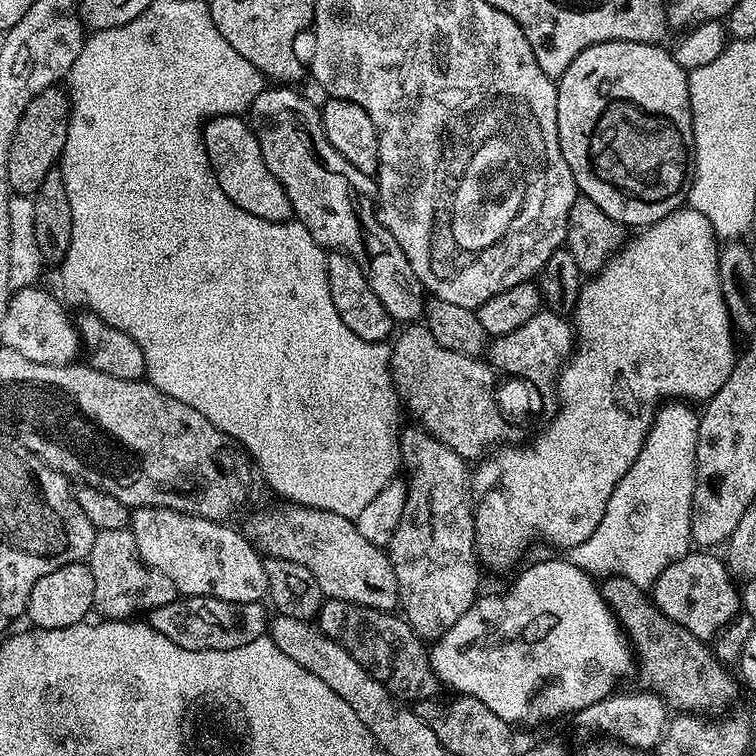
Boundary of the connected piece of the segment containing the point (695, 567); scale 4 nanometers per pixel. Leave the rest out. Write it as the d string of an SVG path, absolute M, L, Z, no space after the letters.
M690 550L678 562L670 562L662 574L652 583L650 595L653 602L670 618L670 622L678 622L690 634L699 640L711 641L711 636L716 636L732 619L741 611L741 589L727 563L720 560L708 550Z

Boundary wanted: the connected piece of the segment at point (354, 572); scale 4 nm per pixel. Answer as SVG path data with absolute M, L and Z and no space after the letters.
M291 502L281 503L281 508L268 508L265 512L256 512L248 520L248 528L246 527L246 535L257 549L265 557L273 556L274 558L286 558L286 562L298 562L298 566L306 566L306 570L310 570L310 574L314 574L314 582L318 582L318 586L323 590L327 599L342 599L348 603L356 603L362 607L372 607L374 610L391 613L398 604L398 582L394 578L394 570L392 563L388 557L387 551L378 545L368 544L366 538L362 538L356 529L355 519L343 516L342 514L334 514L326 510L318 510L317 508L305 508L302 504L294 504Z

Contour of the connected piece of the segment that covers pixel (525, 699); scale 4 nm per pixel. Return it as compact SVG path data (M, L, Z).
M560 558L560 560L540 560L537 564L532 564L512 585L509 586L505 592L500 592L497 596L487 596L487 594L481 595L478 599L472 603L470 610L466 610L466 614L462 614L462 618L458 618L458 622L454 622L454 626L450 626L450 630L446 630L446 634L442 634L438 637L437 640L431 645L428 660L432 664L432 669L434 674L440 679L441 685L447 686L448 684L453 689L453 693L462 695L462 696L473 696L478 698L478 702L486 702L486 706L490 706L490 710L494 710L494 714L498 714L498 718L502 718L510 726L517 726L516 724L540 724L543 720L556 720L559 716L568 716L571 717L577 712L581 712L586 706L594 706L594 702L602 702L602 698L612 695L613 692L617 691L620 679L627 674L628 671L633 671L634 668L634 653L630 647L630 641L627 636L624 635L624 629L620 627L620 624L616 620L616 616L611 610L606 606L606 602L602 598L600 593L597 581L593 579L589 573L582 571L578 566L574 566L568 559Z

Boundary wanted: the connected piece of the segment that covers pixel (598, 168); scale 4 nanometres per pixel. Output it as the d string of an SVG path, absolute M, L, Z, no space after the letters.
M602 42L582 50L560 77L556 85L558 94L558 142L562 146L562 158L566 158L566 166L570 166L570 174L574 174L579 195L590 198L598 210L610 214L618 223L632 230L640 230L649 224L666 218L666 214L675 212L688 199L688 189L692 186L692 170L694 167L694 134L692 133L692 111L688 97L688 73L672 56L671 51L660 44L643 44L642 42Z

